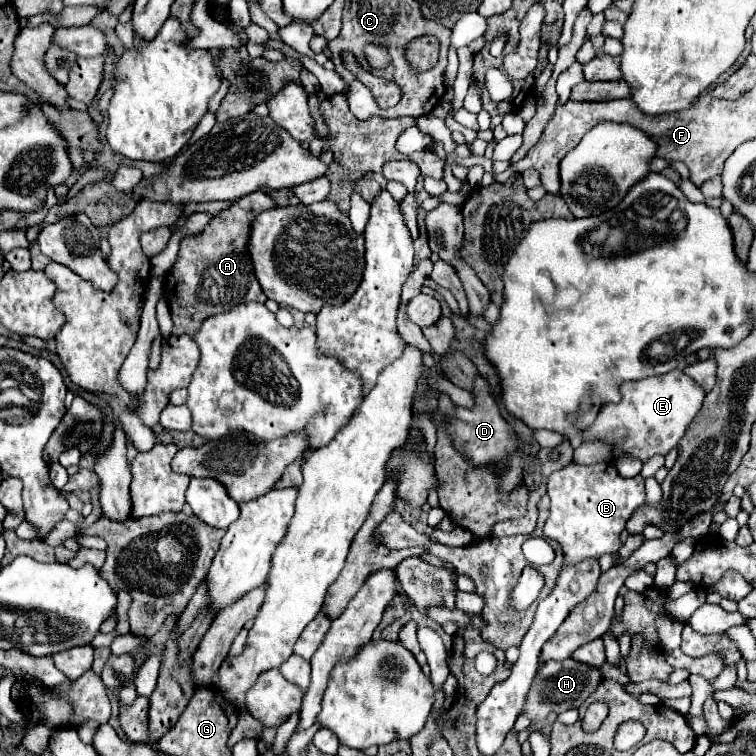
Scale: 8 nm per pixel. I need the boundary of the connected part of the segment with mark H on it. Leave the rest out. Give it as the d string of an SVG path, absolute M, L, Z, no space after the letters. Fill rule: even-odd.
M566 659L566 661L546 661L544 667L536 673L534 681L532 681L532 689L528 693L528 701L526 701L526 713L532 721L536 721L538 725L544 723L544 719L556 711L566 711L566 709L578 709L580 701L584 701L602 681L602 671L600 669L592 669L588 665L580 665L574 659Z

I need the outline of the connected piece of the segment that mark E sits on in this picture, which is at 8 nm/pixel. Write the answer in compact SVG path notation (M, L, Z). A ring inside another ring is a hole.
M680 369L660 377L626 383L620 387L620 393L622 401L618 405L604 405L596 417L596 423L586 429L584 439L606 439L614 445L614 457L634 455L642 461L648 461L652 455L666 455L674 449L704 401L704 389Z

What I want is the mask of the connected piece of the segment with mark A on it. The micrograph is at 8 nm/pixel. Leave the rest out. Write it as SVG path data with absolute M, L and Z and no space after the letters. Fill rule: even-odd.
M250 193L216 215L202 233L188 235L180 241L180 251L174 267L168 273L168 283L164 279L164 299L168 301L174 321L172 335L192 337L200 329L200 323L216 313L226 313L228 309L246 301L266 301L260 283L252 273L246 241L248 223L252 217L272 207L276 207L276 203L266 193Z

